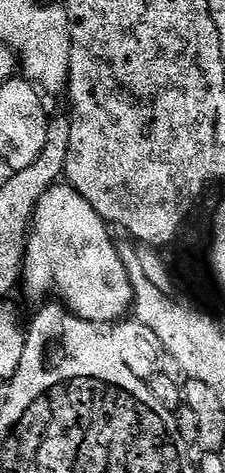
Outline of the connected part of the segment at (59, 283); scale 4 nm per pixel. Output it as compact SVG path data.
M52 186L43 196L43 200L39 200L37 210L33 213L29 247L25 253L23 286L33 294L54 294L58 303L64 304L83 320L94 324L113 324L124 319L133 305L133 285L122 251L117 251L117 242L112 233L114 231L109 223L103 220L103 216L99 216L99 212L95 212L95 208L74 186Z

